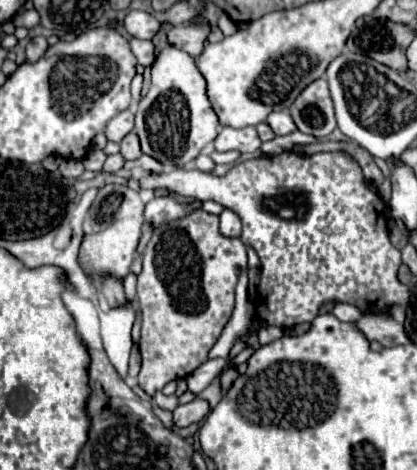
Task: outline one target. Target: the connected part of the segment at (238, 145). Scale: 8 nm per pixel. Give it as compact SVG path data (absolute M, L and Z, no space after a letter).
M224 126L214 140L214 148L218 152L228 152L228 150L256 152L260 146L262 146L262 142L260 142L254 126L246 126L246 128L240 128L240 130Z

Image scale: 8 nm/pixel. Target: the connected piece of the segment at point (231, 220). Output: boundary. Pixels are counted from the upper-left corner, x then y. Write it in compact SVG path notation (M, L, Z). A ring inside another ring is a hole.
M222 210L220 214L220 232L224 236L240 236L242 232L242 222L238 218L238 214L234 214L232 210Z

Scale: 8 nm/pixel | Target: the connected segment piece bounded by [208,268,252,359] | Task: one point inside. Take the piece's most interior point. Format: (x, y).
(240, 322)

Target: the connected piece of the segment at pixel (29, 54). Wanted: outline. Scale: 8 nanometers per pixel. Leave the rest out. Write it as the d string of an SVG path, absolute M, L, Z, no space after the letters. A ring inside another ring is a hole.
M36 36L28 42L26 46L26 60L28 62L38 62L38 58L42 58L42 54L46 52L48 44L46 44L46 38L44 36Z

